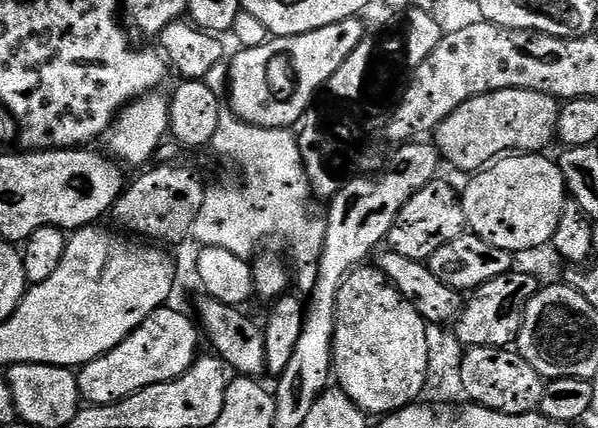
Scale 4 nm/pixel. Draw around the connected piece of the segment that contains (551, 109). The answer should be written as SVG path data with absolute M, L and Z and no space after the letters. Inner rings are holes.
M498 90L492 94L482 94L476 98L465 100L461 108L457 108L434 131L433 142L437 147L442 161L459 170L478 172L491 165L500 156L512 152L543 152L546 146L556 141L559 132L560 99L551 94L542 94L532 90Z

